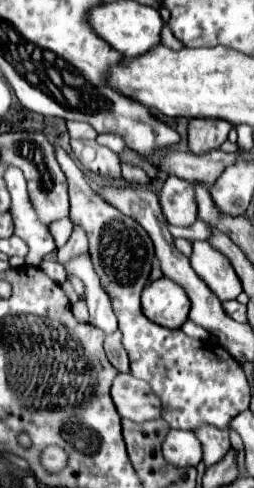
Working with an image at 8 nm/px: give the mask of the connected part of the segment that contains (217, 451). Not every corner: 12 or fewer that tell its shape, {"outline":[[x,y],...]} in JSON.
{"outline":[[197,427],[203,463],[215,465],[229,451],[229,431]]}

